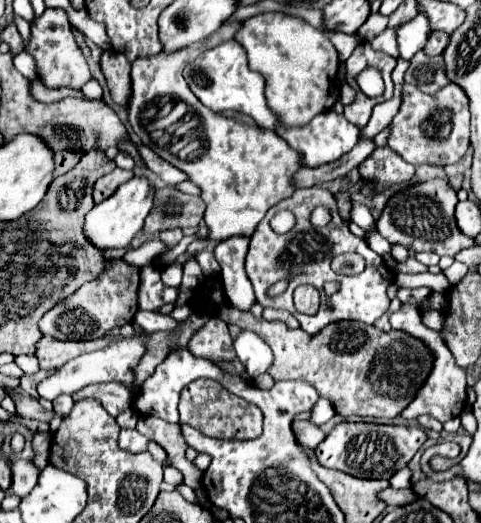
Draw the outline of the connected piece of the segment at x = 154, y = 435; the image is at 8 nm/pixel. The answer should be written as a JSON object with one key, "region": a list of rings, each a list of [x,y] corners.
{"region":[[[140,417],[136,429],[146,435],[148,439],[156,441],[160,447],[164,447],[164,451],[168,453],[168,461],[182,471],[184,475],[184,483],[192,489],[196,489],[200,485],[200,471],[194,467],[194,463],[190,463],[184,457],[186,451],[186,441],[178,429],[178,425],[172,425],[168,421],[162,421],[158,417]]]}

